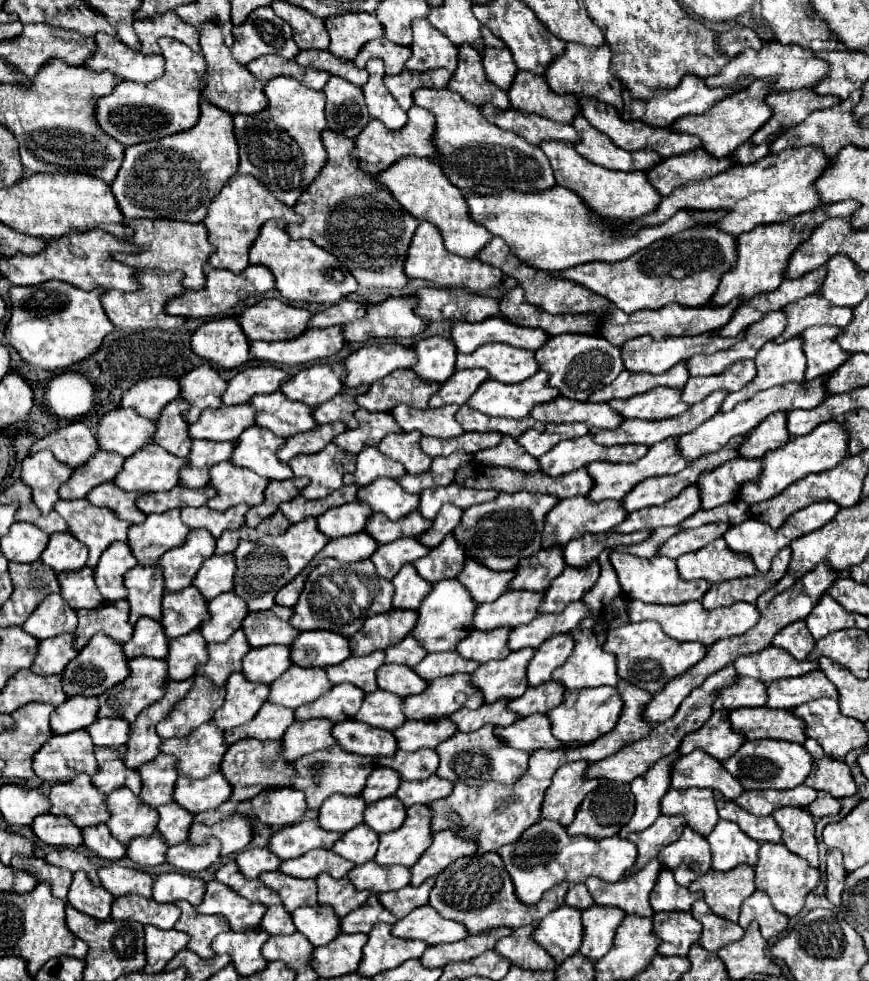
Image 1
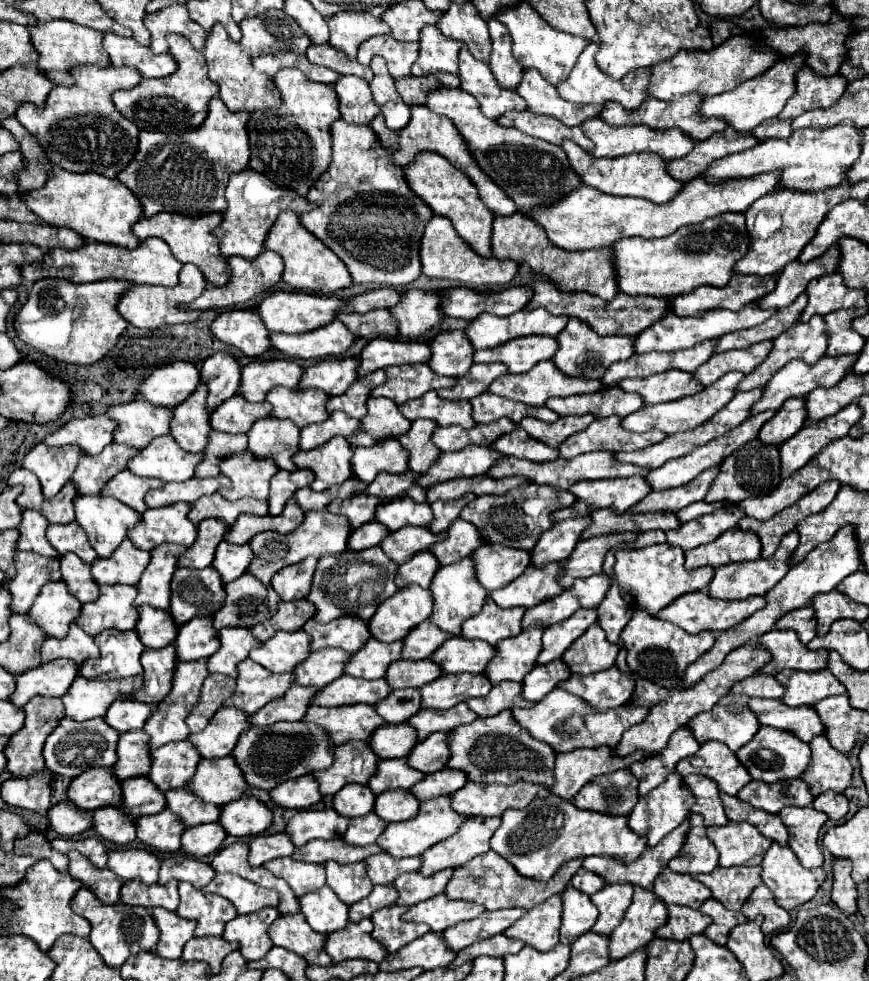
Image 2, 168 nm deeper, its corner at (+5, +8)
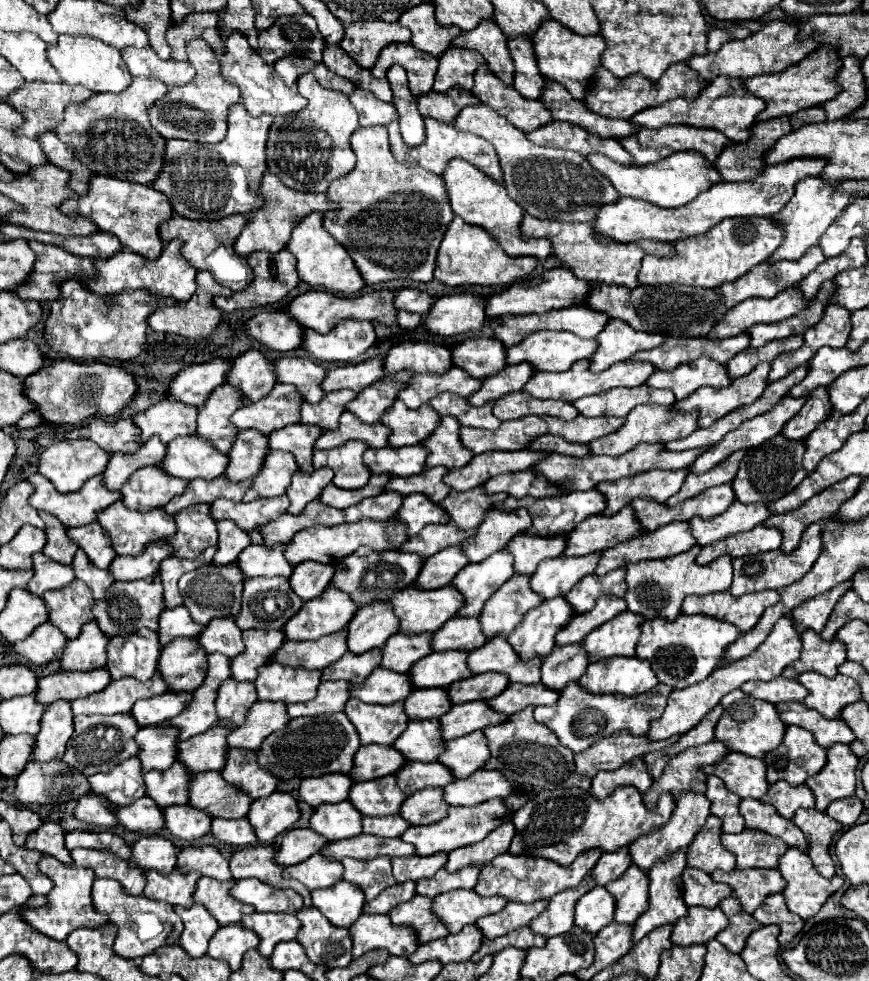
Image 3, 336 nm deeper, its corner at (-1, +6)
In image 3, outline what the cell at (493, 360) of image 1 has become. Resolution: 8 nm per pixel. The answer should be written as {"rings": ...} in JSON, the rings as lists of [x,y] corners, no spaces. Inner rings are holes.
{"rings":[[[534,332],[524,342],[506,350],[506,362],[528,362],[534,370],[562,372],[572,362],[588,358],[594,350],[596,340],[584,340],[572,332]]]}

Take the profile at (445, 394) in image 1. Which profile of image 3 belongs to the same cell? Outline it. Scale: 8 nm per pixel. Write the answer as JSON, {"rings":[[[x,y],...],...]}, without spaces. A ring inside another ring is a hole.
{"rings":[[[526,362],[516,364],[516,366],[506,366],[498,374],[484,378],[482,388],[476,390],[476,394],[472,394],[468,400],[472,402],[472,406],[482,406],[484,402],[496,400],[508,392],[518,392],[518,390],[522,390],[522,386],[528,382],[528,378],[532,374],[534,374],[534,370]]]}

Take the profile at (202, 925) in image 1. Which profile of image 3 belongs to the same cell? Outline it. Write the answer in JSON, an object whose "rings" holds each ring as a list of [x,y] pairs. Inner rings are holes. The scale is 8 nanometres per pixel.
{"rings":[[[204,876],[196,882],[194,894],[192,894],[194,902],[206,906],[206,910],[218,920],[220,926],[236,924],[236,922],[240,922],[240,918],[244,914],[250,914],[254,910],[252,906],[234,900],[228,894],[230,886],[232,886],[232,880],[230,882],[220,882],[220,880]]]}

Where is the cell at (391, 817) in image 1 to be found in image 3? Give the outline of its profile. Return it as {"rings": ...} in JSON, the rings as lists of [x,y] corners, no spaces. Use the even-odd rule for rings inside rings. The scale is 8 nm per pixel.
{"rings":[[[424,788],[412,796],[408,796],[400,806],[400,816],[418,826],[432,824],[446,816],[448,804],[442,800],[442,788]]]}

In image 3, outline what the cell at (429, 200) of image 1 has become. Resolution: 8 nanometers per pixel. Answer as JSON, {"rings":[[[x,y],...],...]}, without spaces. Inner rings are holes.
{"rings":[[[456,158],[456,160],[448,162],[442,178],[444,178],[444,186],[446,186],[448,200],[450,200],[454,214],[464,218],[468,224],[488,230],[488,234],[494,236],[498,246],[502,250],[506,250],[508,256],[532,256],[536,260],[544,260],[552,254],[550,242],[546,238],[538,238],[538,240],[522,240],[520,238],[520,222],[524,216],[524,210],[506,194],[504,186],[496,184],[484,172],[480,172],[472,164]]]}

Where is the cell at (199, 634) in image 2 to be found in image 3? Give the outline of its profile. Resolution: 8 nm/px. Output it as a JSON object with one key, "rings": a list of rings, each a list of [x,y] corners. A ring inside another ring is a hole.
{"rings":[[[216,618],[208,622],[198,636],[198,644],[206,654],[220,652],[228,658],[234,658],[244,650],[242,630],[234,624],[234,618]]]}

